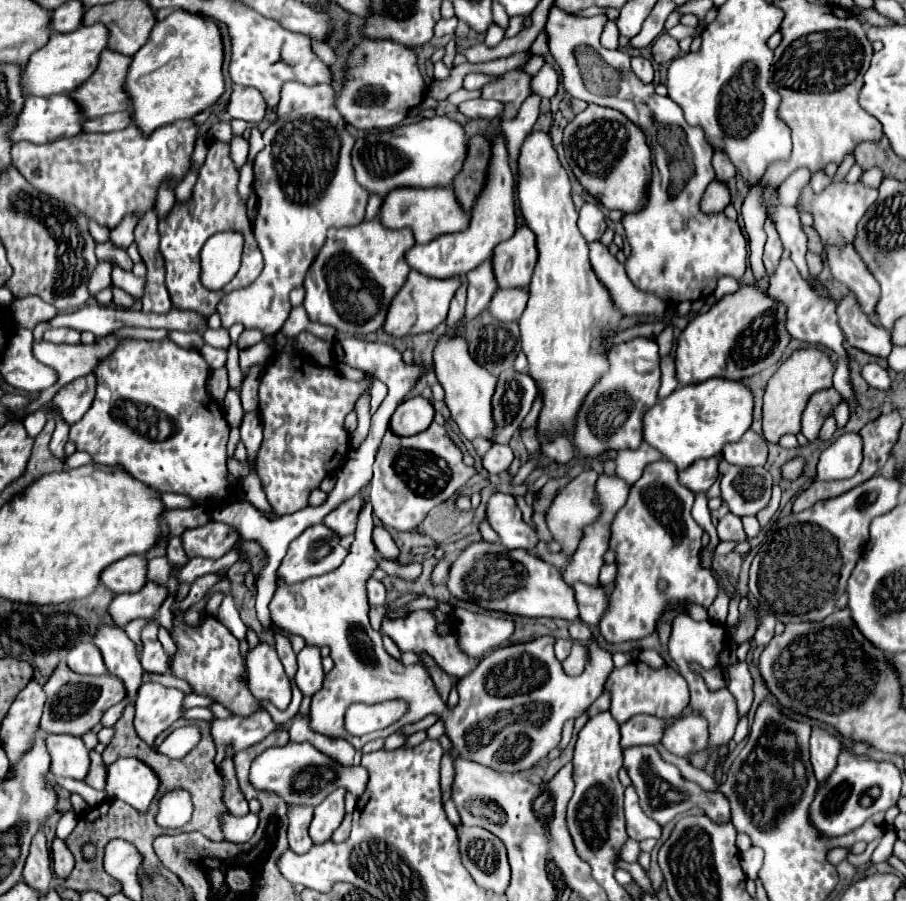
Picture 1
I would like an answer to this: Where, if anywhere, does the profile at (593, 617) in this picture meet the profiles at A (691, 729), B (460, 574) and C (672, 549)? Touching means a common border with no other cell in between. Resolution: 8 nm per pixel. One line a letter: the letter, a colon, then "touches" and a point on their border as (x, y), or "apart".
A: apart
B: touches (575, 603)
C: touches (603, 612)

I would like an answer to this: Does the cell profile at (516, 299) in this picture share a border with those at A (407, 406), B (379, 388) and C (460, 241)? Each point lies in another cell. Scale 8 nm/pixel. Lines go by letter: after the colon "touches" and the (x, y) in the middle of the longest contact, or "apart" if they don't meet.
A: apart
B: apart
C: apart

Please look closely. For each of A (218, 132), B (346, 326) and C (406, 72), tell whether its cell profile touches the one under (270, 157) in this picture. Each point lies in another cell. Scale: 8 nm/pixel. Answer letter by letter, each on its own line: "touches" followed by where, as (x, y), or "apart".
A: apart
B: touches (323, 245)
C: touches (339, 110)

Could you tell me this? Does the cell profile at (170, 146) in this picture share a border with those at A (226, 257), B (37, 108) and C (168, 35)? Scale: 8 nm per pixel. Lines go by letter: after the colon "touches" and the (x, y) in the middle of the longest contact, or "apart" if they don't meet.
A: apart
B: touches (48, 141)
C: touches (158, 127)

